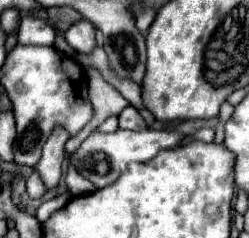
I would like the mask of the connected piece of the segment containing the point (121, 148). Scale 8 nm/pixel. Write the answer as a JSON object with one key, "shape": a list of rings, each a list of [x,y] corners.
{"shape":[[[116,130],[112,134],[90,134],[80,150],[72,156],[72,164],[76,166],[76,170],[90,180],[96,188],[104,188],[110,186],[112,182],[116,182],[116,178],[120,178],[120,174],[128,168],[128,164],[132,162],[148,162],[150,158],[154,158],[160,150],[172,150],[182,142],[184,134],[176,132],[176,130]]]}

